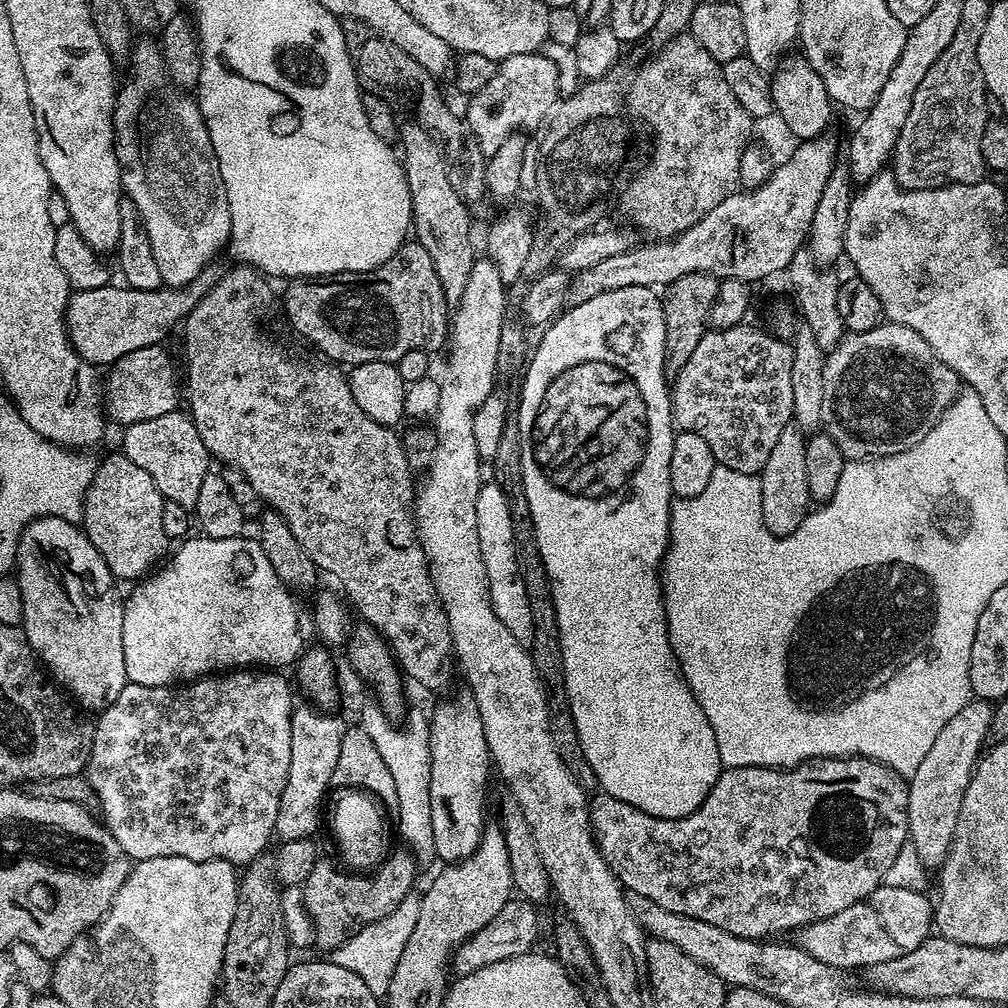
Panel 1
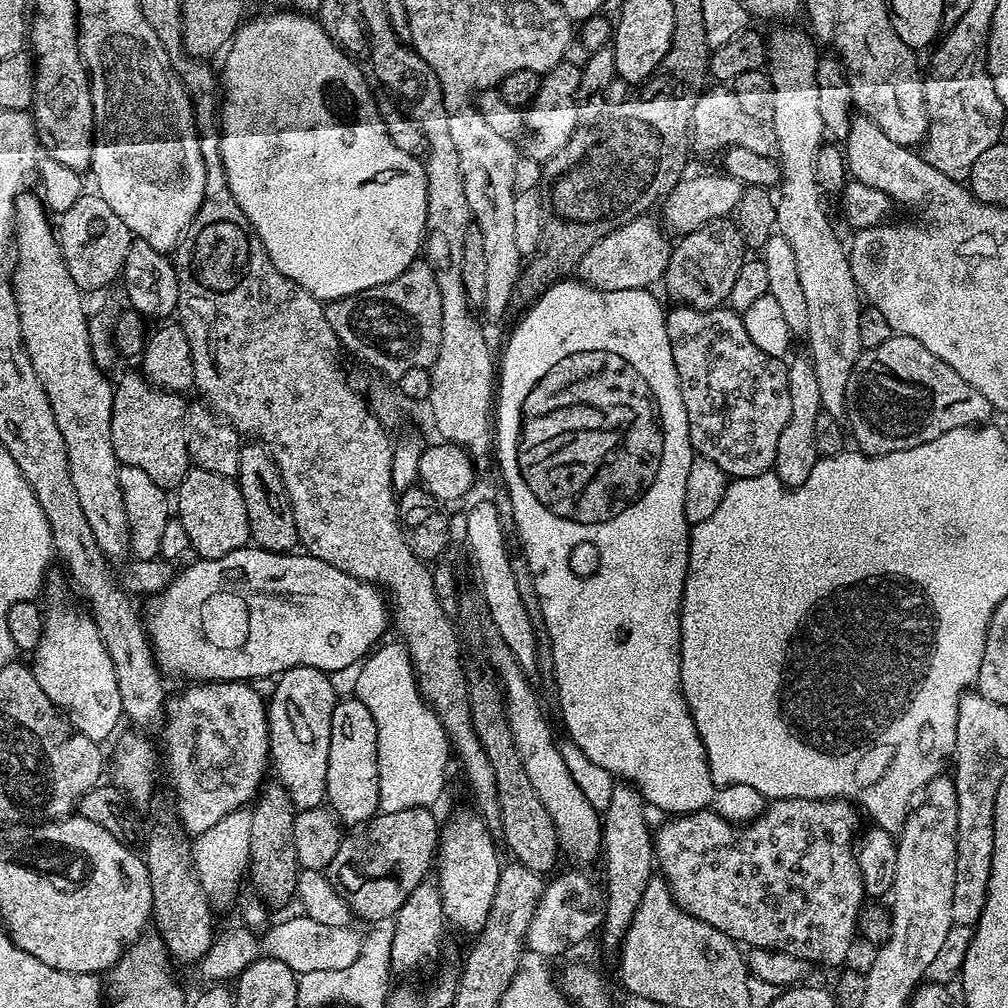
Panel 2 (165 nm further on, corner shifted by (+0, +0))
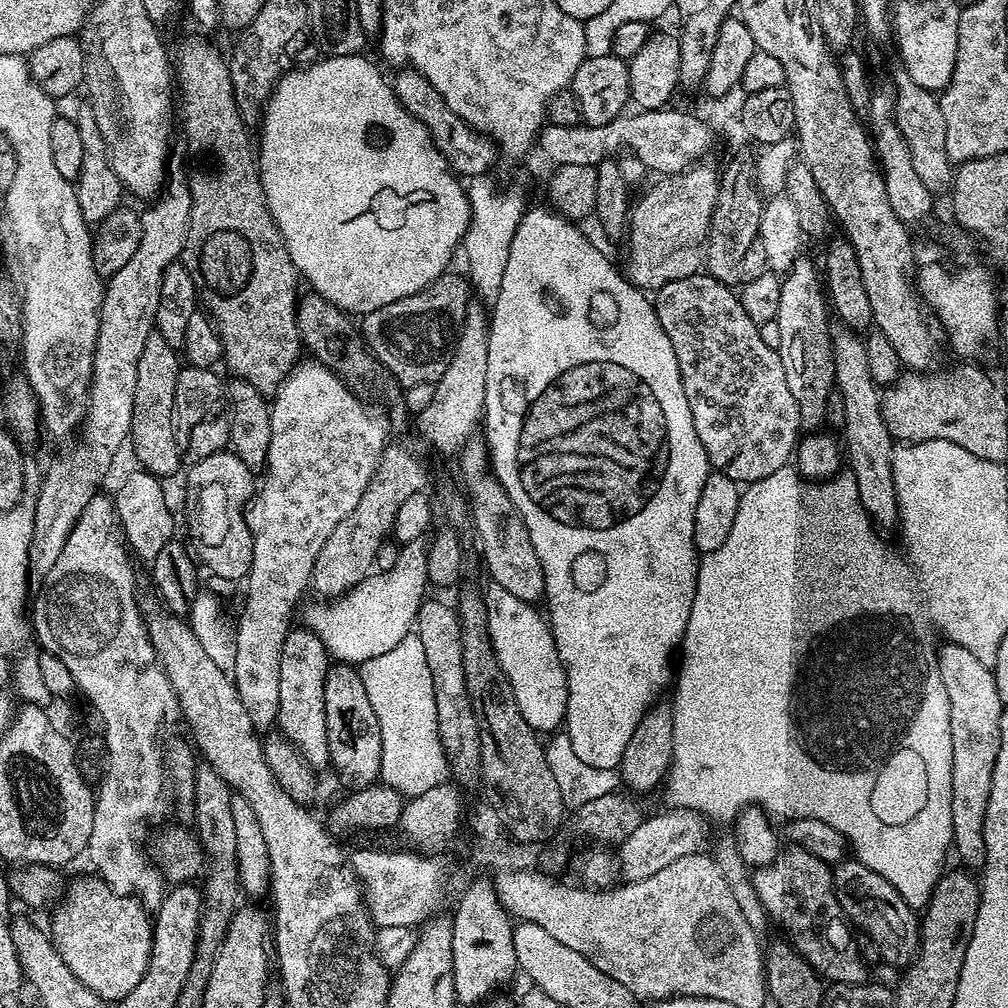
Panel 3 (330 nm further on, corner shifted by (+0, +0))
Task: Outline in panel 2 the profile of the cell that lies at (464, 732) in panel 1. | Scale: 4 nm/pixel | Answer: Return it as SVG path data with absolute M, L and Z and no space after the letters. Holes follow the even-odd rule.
M469 810L449 818L443 825L438 845L438 883L444 903L444 914L449 925L464 932L479 934L483 931L494 902L494 890L498 890L498 878L502 859L496 853L493 829L484 823L480 813Z

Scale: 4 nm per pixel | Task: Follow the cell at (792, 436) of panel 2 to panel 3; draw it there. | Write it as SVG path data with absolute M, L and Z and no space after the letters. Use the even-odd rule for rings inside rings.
M801 258L794 262L794 266L790 271L783 273L780 289L782 295L778 298L778 314L776 315L775 322L778 326L778 342L780 347L778 349L780 357L782 358L782 370L786 370L786 383L790 385L790 394L794 394L794 402L798 402L798 414L800 415L800 423L805 429L816 430L824 424L824 415L826 414L826 398L834 391L834 385L836 383L836 375L834 374L834 354L832 353L832 324L830 319L828 320L828 314L830 316L830 300L826 295L826 285L822 279L821 269L812 260L807 258Z

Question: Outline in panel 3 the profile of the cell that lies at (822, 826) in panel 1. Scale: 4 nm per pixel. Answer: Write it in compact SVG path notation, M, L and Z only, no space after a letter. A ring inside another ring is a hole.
M788 846L769 864L755 869L751 878L769 921L780 924L788 943L825 981L833 985L863 984L869 979L870 968L856 950L854 928L836 897L829 864L806 850Z

